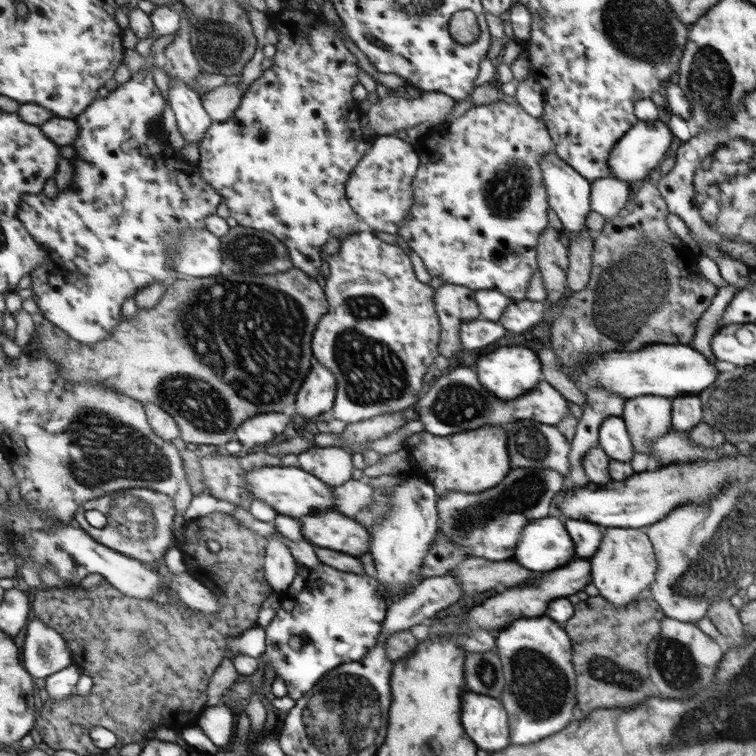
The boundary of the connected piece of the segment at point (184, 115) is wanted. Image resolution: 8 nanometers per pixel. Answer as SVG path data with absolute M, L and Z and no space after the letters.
M172 79L169 99L186 142L200 145L208 134L208 128L215 123L204 106L203 98L186 82Z

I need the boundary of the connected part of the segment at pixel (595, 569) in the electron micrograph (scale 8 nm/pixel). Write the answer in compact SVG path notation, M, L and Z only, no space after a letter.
M608 528L604 536L606 542L602 542L602 550L598 550L594 558L590 558L592 584L598 588L600 595L609 599L614 606L624 608L636 601L656 580L658 564L654 549L645 529Z

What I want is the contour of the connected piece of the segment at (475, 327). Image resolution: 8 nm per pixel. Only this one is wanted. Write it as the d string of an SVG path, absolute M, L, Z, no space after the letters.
M478 318L461 325L461 341L465 343L466 349L476 350L500 340L506 336L506 331L506 327L498 321Z

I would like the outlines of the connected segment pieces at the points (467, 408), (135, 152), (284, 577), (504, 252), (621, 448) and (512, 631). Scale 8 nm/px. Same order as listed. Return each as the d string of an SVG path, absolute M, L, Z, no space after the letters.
M468 366L456 367L448 374L438 373L436 379L419 398L418 405L412 411L412 417L420 420L424 431L433 435L447 437L449 434L474 430L484 425L502 425L516 420L534 420L542 424L555 426L570 414L568 399L545 380L541 380L537 388L526 394L504 402L496 394L490 394L476 370Z
M152 70L144 71L134 74L131 82L119 84L119 87L112 91L108 97L94 101L94 104L90 105L90 108L86 109L86 112L77 118L78 123L80 123L80 138L74 144L77 155L72 159L72 162L75 164L74 168L78 170L76 186L72 186L66 192L60 192L58 200L50 200L46 194L40 194L40 196L32 196L30 194L26 198L26 211L23 215L26 228L38 239L38 242L41 242L50 251L50 260L44 262L40 268L34 270L31 274L34 300L38 303L45 318L61 326L72 337L87 345L101 344L102 341L106 340L106 337L110 337L118 329L118 326L122 324L122 316L124 316L122 314L122 306L130 297L136 299L137 295L144 288L149 288L150 285L156 285L158 282L166 283L168 288L170 288L170 286L174 285L174 282L178 281L175 273L177 271L180 272L180 270L178 270L176 257L180 254L178 254L178 248L174 244L164 241L162 233L168 231L168 233L180 235L180 233L186 233L188 229L208 227L210 216L217 214L218 208L221 207L225 200L221 191L202 174L200 163L192 164L184 157L184 152L181 149L170 145L171 143L166 137L166 132L163 131L163 112L166 110L166 98L162 96L162 90L156 86L154 72Z
M271 536L267 550L266 573L276 593L282 593L289 586L298 572L297 561L292 557L283 538Z
M500 100L488 105L475 106L452 122L439 123L433 126L429 132L420 137L415 146L416 153L420 158L420 165L418 165L416 176L412 180L414 206L410 208L406 224L404 224L404 228L398 230L398 235L402 236L410 250L414 250L420 256L432 278L440 278L446 284L467 286L475 292L478 290L498 290L514 301L525 300L530 278L538 270L540 264L540 260L536 260L536 246L538 246L541 233L549 225L549 193L545 186L544 170L541 168L541 162L546 155L554 153L556 147L553 135L550 134L545 122L542 118L531 115L518 102L508 104Z
M606 416L599 428L598 442L612 460L630 462L634 456L632 439L623 417Z
M546 615L522 618L496 638L506 685L500 693L511 720L511 744L530 744L564 730L578 710L578 678L573 661L573 638L563 625Z

